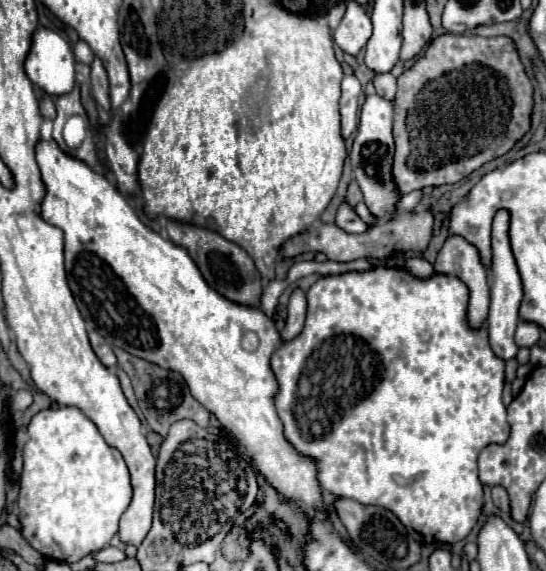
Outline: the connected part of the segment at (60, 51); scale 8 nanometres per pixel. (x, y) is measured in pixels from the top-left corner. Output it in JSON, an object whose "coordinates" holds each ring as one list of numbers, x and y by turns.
{"coordinates":[[37,28,25,58,25,74,51,96,71,92,75,84,75,58,67,39,49,28]]}

